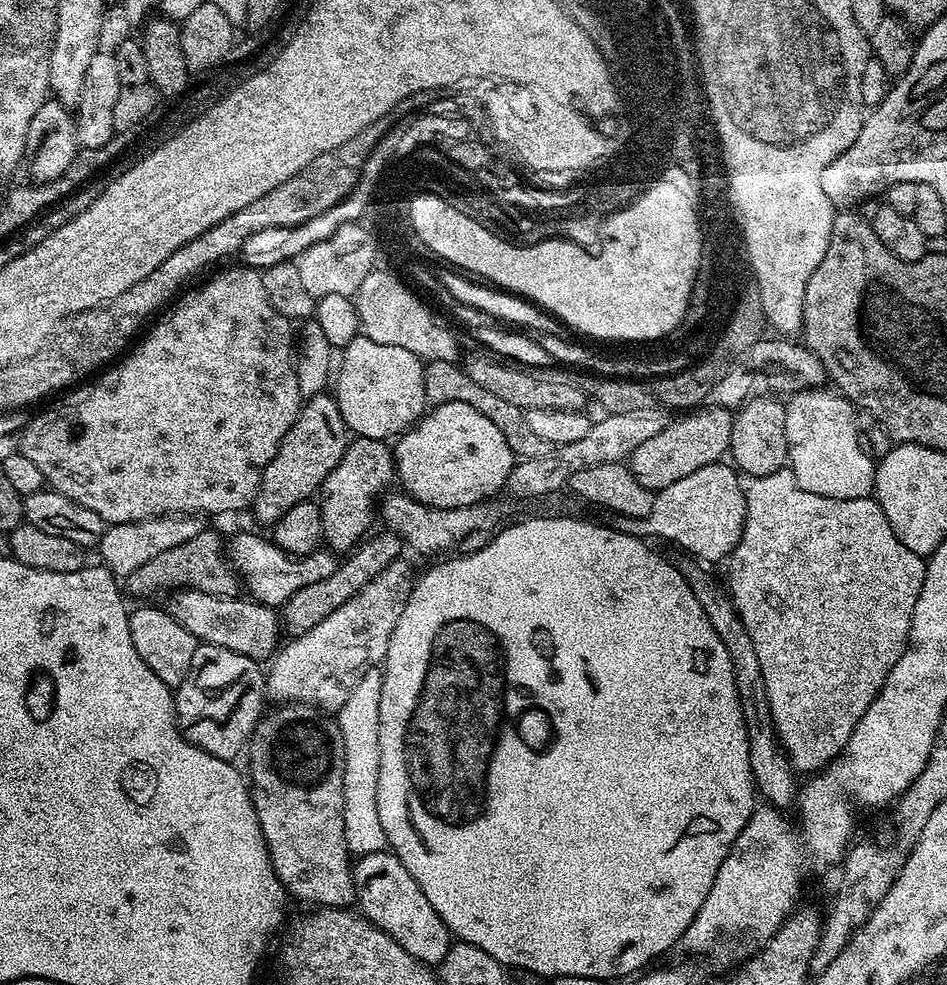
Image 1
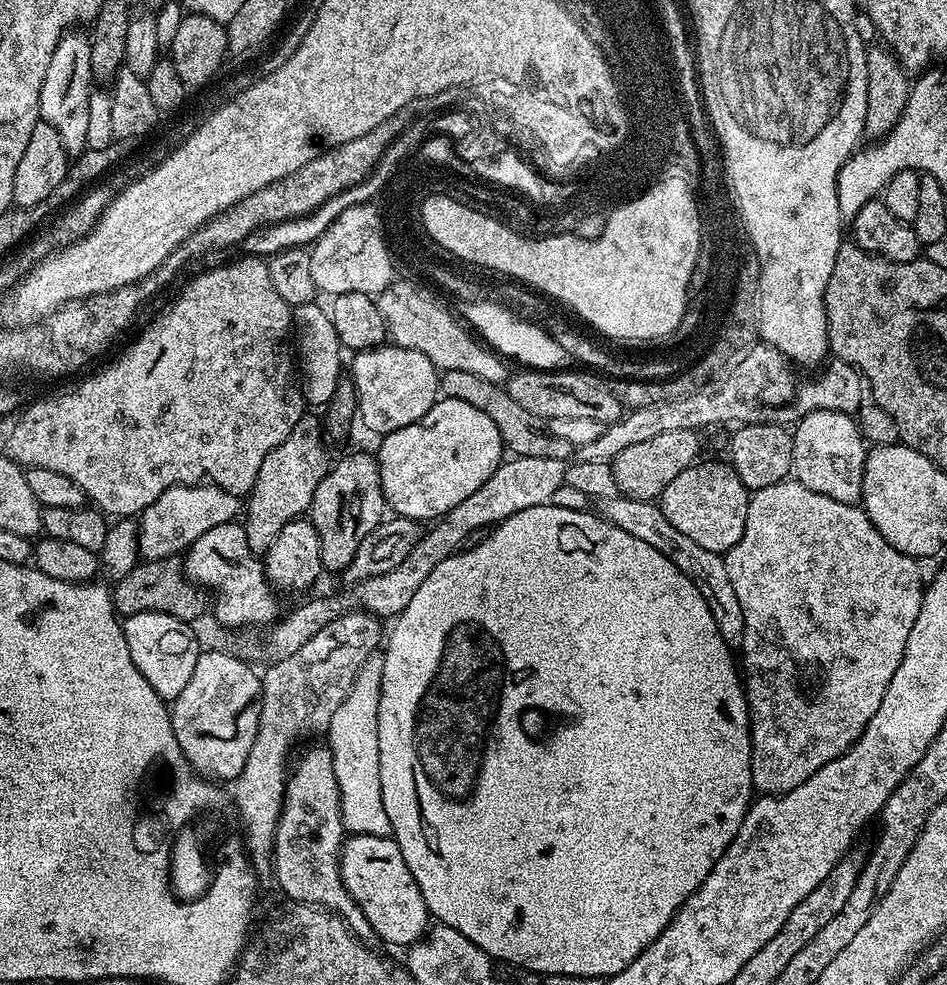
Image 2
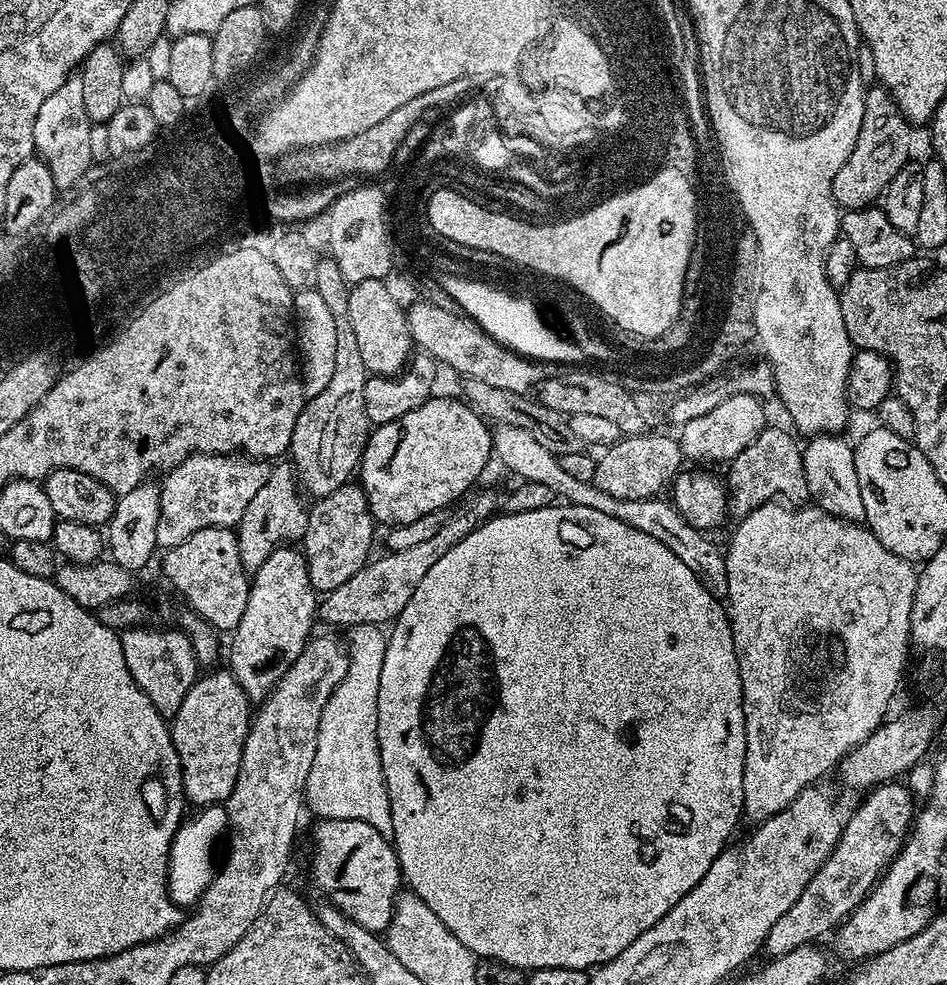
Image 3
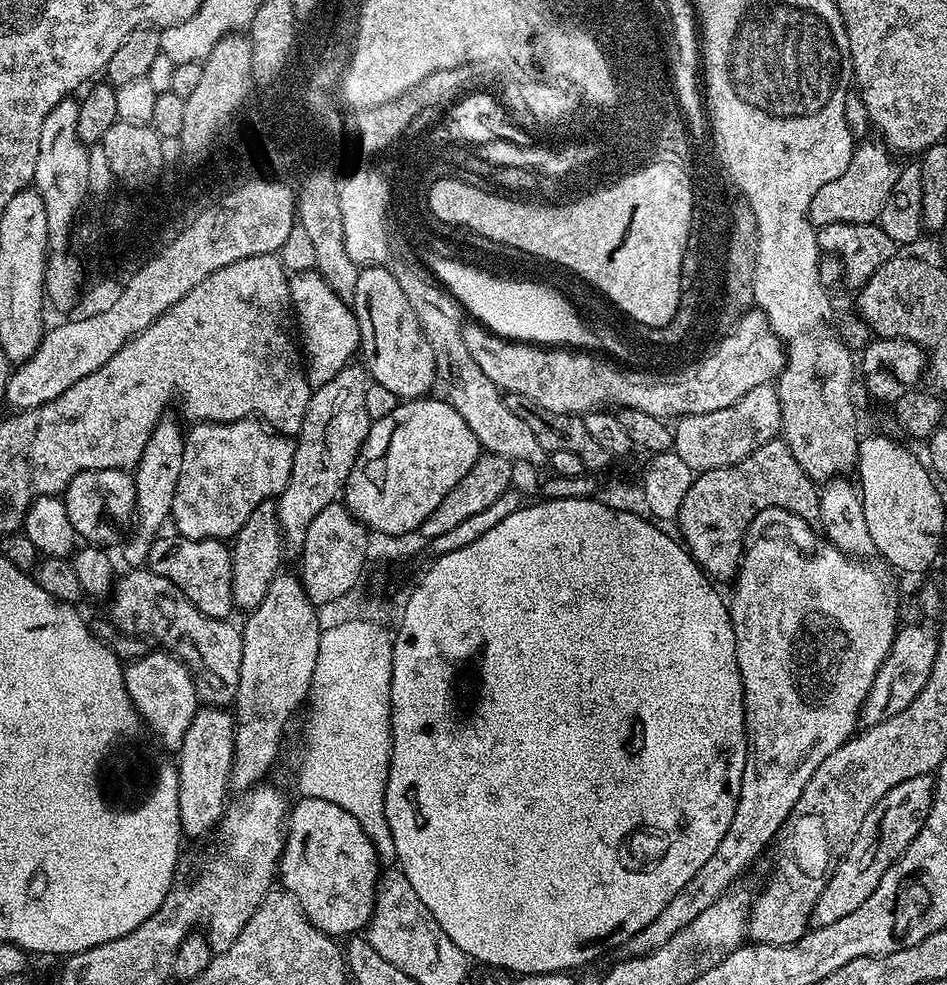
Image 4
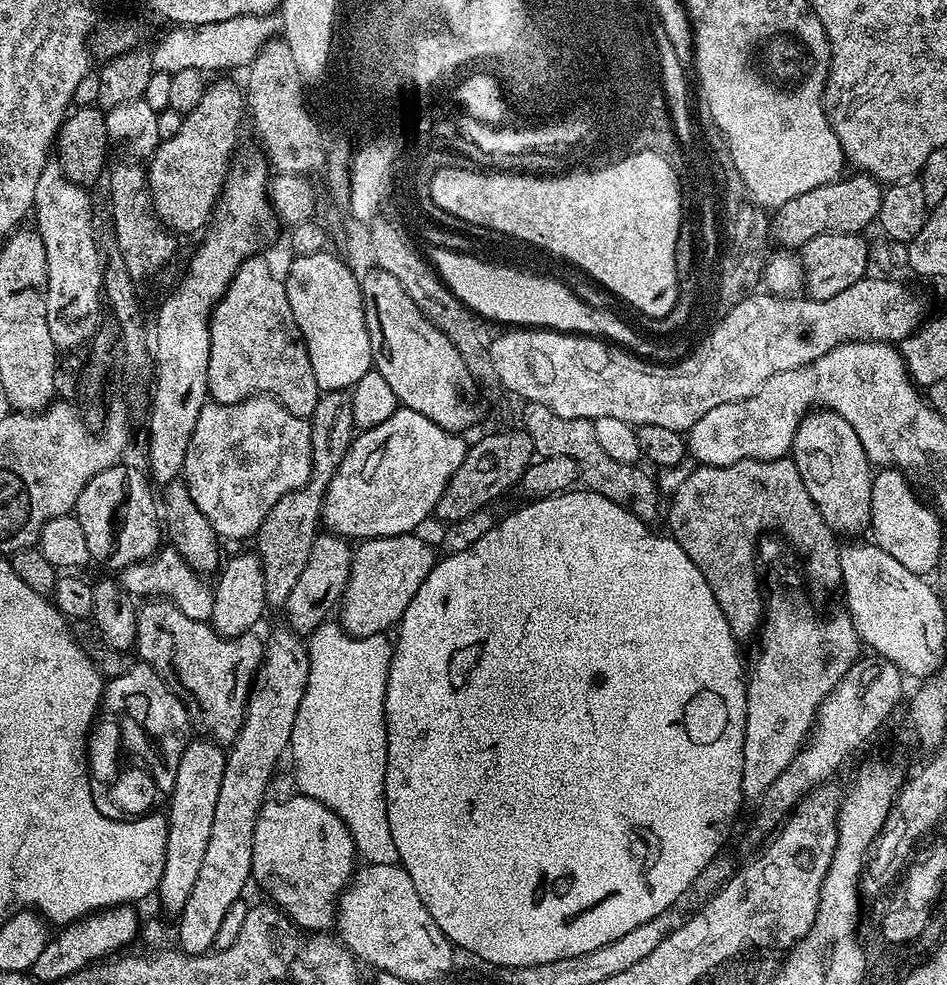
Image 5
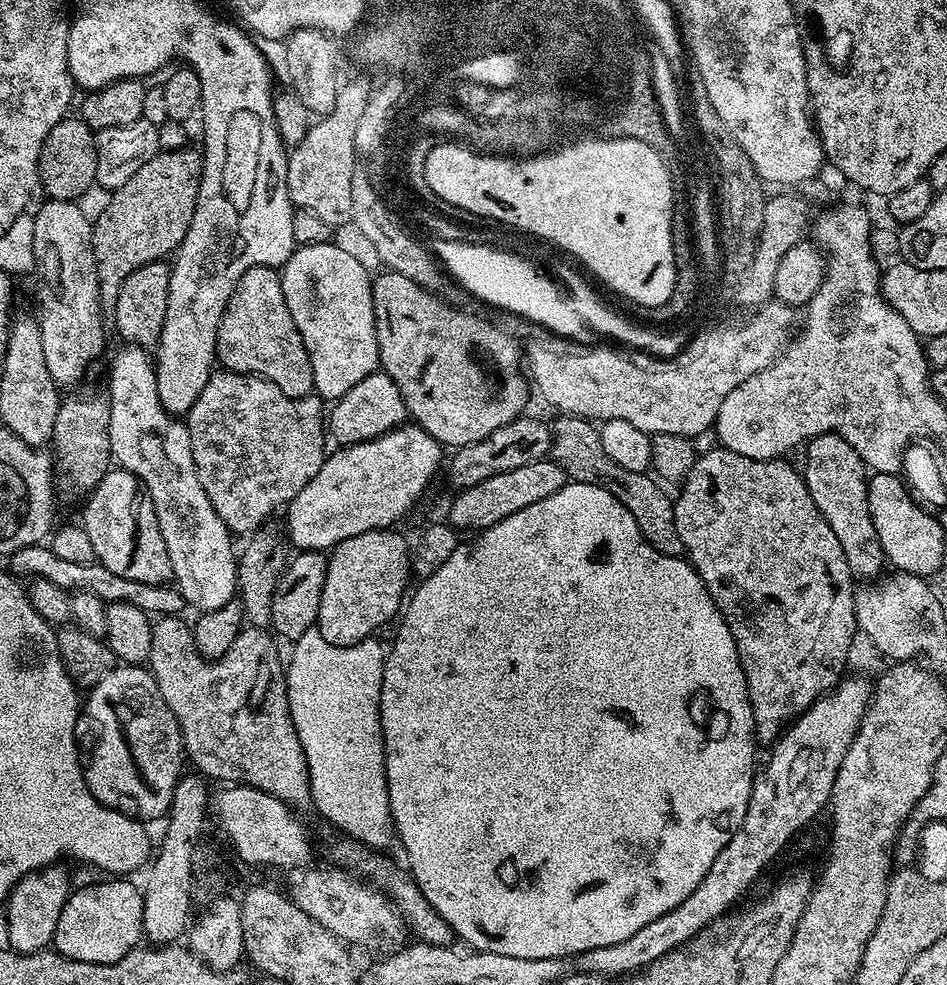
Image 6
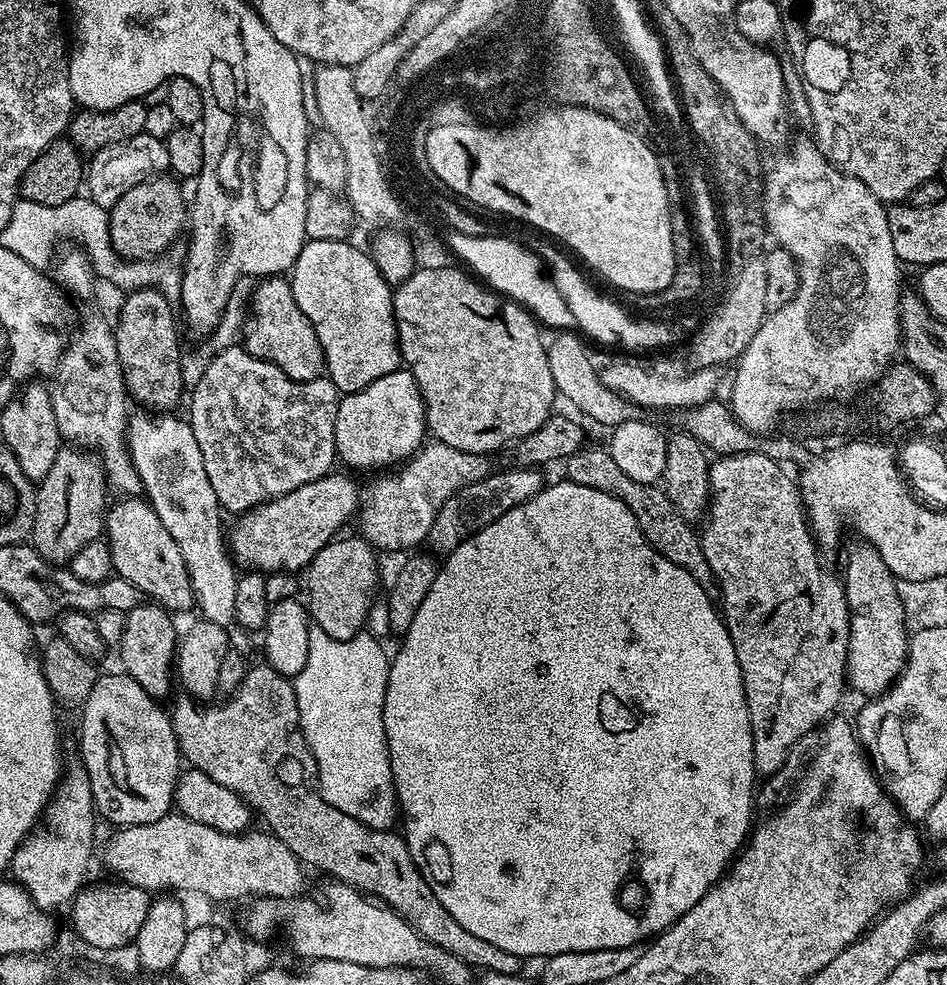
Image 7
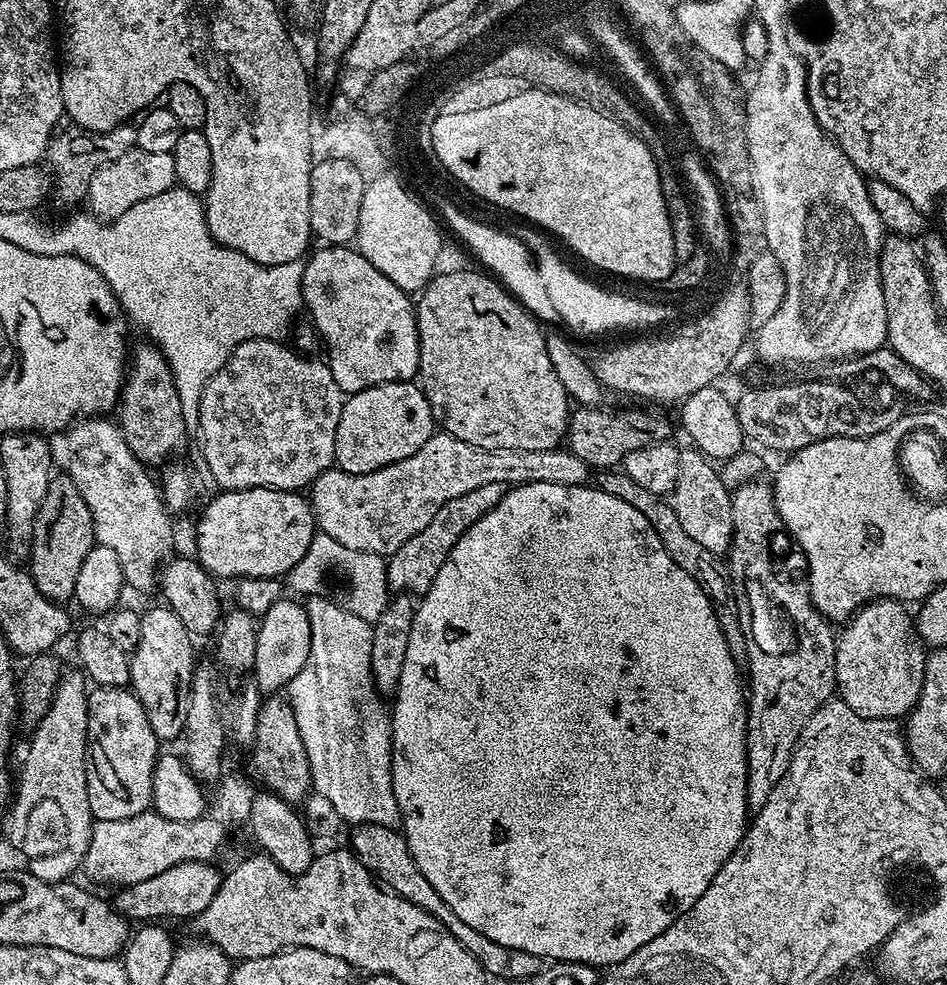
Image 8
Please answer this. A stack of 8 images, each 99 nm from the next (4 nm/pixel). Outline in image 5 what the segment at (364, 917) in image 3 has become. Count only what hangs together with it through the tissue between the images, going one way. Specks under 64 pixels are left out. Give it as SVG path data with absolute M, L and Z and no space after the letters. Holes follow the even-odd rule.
M293 794L288 801L276 800L261 807L252 839L252 880L281 913L284 911L298 927L306 928L307 933L327 933L335 925L340 896L357 867L356 847L350 838L350 830L346 830L346 822L342 822L334 810L322 806L322 802Z

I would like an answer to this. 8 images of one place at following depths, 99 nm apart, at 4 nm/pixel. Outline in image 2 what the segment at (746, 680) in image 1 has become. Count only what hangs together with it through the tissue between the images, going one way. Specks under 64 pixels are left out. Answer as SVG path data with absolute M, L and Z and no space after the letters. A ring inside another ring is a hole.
M623 495L614 498L602 498L598 501L599 515L610 521L614 526L626 530L626 534L634 534L634 538L642 538L658 554L666 554L694 586L698 586L698 594L706 598L706 606L710 606L710 615L714 617L714 626L718 626L718 634L728 644L729 649L736 650L744 643L744 619L742 618L742 602L738 602L738 594L734 594L734 586L730 582L730 574L726 574L726 562L723 555L698 546L689 536L682 534L666 518L659 503L631 500Z

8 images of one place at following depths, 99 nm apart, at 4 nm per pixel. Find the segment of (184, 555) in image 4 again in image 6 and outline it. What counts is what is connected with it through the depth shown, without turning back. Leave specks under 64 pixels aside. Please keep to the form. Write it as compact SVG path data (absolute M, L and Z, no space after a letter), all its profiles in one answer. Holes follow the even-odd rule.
M43 543L12 553L10 568L16 574L29 572L29 577L41 576L58 586L62 586L65 590L91 590L94 594L98 594L98 598L102 598L108 604L126 602L130 606L138 606L138 610L147 612L156 618L180 616L183 613L182 610L186 608L183 594L176 586L147 584L146 582L134 582L130 578L118 578L118 574L106 570L106 566L95 562L91 564L66 562L66 558L58 558L58 554L54 554L51 547L45 546Z

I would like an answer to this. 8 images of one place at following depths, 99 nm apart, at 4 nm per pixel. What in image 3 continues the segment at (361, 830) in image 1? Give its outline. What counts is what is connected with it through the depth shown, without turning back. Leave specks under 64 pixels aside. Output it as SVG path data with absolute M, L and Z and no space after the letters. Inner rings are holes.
M359 624L347 629L348 669L346 678L334 690L322 722L318 726L318 750L310 778L306 778L304 798L320 820L357 820L374 826L378 834L391 837L390 798L382 774L378 750L378 682L382 662L386 662L388 637L383 627Z

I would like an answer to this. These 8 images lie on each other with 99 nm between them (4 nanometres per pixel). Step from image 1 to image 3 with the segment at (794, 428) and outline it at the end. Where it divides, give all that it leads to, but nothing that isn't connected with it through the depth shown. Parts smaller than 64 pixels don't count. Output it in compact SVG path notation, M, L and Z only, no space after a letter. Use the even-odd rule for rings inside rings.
M817 434L803 445L806 486L811 503L826 514L853 522L863 521L862 490L858 486L858 470L854 470L854 448L840 434Z

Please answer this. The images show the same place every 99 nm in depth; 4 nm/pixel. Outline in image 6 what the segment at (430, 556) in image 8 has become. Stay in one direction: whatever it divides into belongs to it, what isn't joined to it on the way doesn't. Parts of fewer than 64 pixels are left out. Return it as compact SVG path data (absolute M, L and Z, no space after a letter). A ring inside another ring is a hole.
M556 459L529 462L527 466L518 466L518 470L494 474L494 478L486 478L486 482L480 482L478 486L459 491L448 508L446 520L457 530L483 530L502 522L502 518L510 518L510 514L518 514L518 510L526 510L526 506L534 506L534 502L542 502L542 498L550 498L550 494L558 494L566 483L569 483L568 476Z

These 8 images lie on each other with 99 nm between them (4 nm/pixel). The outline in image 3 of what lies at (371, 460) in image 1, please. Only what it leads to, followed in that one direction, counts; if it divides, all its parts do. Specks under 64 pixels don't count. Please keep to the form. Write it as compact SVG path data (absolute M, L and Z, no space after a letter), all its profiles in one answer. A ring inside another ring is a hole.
M356 482L338 486L334 494L321 496L313 504L316 505L308 508L302 551L310 570L310 582L316 587L317 593L327 594L354 578L354 574L358 574L358 570L368 563L373 555L372 539L376 536L378 525L372 519L363 488Z

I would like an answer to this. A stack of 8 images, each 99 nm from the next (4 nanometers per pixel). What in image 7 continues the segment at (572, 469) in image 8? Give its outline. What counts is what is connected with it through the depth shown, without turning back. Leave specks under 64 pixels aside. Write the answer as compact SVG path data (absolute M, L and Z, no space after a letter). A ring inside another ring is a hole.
M439 442L425 443L407 462L401 463L387 474L377 475L380 477L369 488L363 489L358 509L358 521L364 527L362 536L374 549L385 548L388 552L407 553L423 545L430 534L430 526L434 526L434 518L438 518L438 510L442 510L446 503L446 498L486 478L490 471L488 460L487 455L454 450L454 446Z

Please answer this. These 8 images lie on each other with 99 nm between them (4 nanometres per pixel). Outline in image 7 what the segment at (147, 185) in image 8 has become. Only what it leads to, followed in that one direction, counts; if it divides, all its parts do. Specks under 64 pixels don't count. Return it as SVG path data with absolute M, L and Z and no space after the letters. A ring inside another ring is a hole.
M140 132L137 136L126 138L124 141L118 141L117 144L108 144L104 149L95 152L87 161L87 195L98 206L111 209L122 198L122 194L126 194L131 187L167 173L169 162L170 154L166 154L164 141L145 132Z

